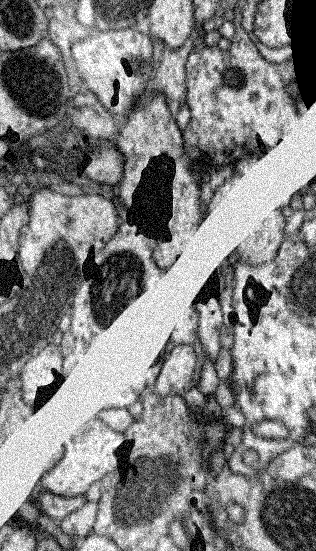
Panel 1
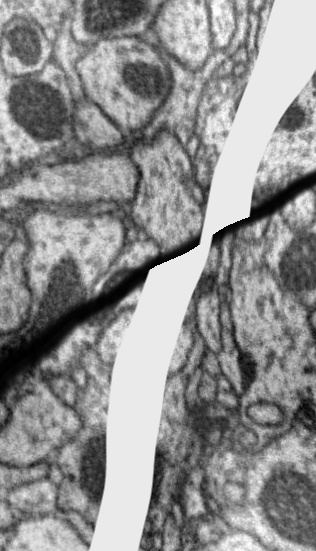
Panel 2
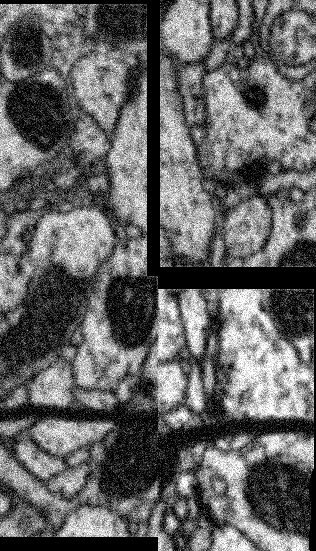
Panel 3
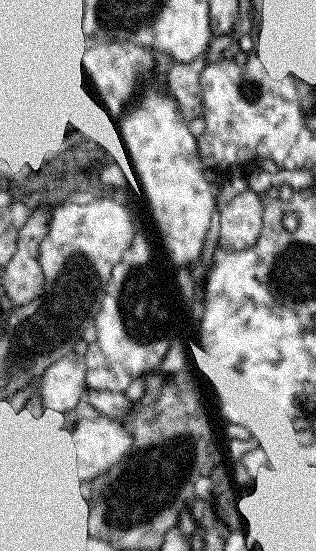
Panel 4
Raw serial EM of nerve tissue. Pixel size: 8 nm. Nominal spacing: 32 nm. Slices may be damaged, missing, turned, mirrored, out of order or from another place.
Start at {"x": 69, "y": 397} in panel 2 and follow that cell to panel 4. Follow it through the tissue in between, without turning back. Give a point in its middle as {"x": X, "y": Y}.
{"x": 112, "y": 404}

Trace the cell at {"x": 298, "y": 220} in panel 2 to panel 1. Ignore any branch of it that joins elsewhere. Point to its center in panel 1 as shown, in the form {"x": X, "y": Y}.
{"x": 311, "y": 234}

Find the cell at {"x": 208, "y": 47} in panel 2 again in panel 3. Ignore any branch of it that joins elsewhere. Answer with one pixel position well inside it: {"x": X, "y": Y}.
{"x": 186, "y": 36}

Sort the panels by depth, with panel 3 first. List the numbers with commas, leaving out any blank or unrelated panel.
3, 4, 1, 2

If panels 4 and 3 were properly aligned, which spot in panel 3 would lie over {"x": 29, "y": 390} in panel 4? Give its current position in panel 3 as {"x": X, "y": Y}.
{"x": 18, "y": 399}

